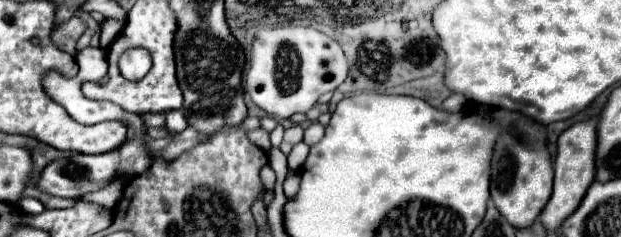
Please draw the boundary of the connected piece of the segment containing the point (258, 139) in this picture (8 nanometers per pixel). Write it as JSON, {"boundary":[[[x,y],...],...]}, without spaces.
{"boundary":[[[263,128],[247,132],[247,138],[249,138],[249,140],[251,140],[251,142],[253,142],[255,146],[263,148],[265,152],[269,152],[269,150],[271,150],[271,142],[269,142],[269,132],[265,132]]]}

